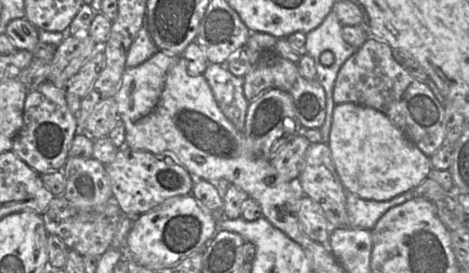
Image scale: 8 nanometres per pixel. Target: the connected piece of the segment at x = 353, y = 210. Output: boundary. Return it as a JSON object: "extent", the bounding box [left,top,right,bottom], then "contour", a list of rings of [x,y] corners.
{"extent":[346,190,413,230],"contour":[[[412,190],[387,201],[362,199],[354,193],[347,192],[346,209],[349,228],[372,230],[377,221],[392,207],[413,199]]]}

